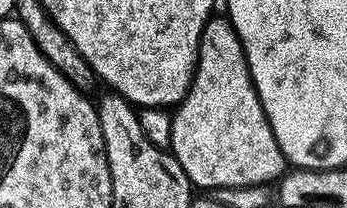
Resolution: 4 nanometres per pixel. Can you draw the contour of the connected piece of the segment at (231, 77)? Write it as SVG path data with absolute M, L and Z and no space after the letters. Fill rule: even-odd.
M213 16L208 19L202 32L198 48L196 74L188 89L188 94L175 107L172 114L172 144L170 152L182 164L193 187L209 186L212 192L222 186L263 186L272 184L285 173L286 163L278 140L270 128L270 120L262 108L256 86L250 76L246 52L242 40L232 23L224 16Z

